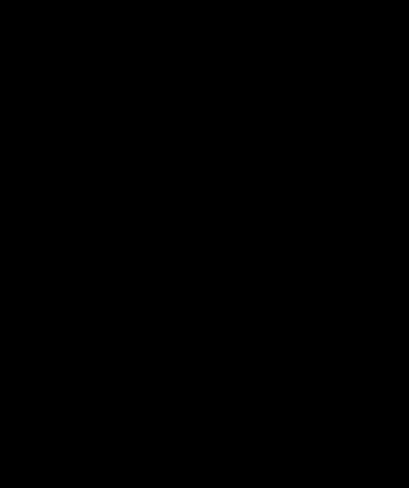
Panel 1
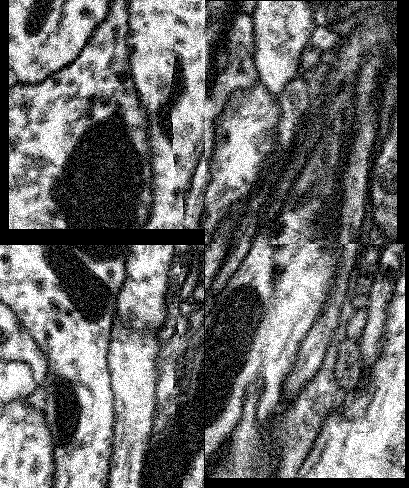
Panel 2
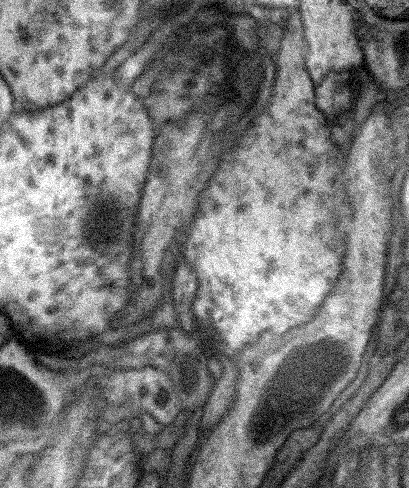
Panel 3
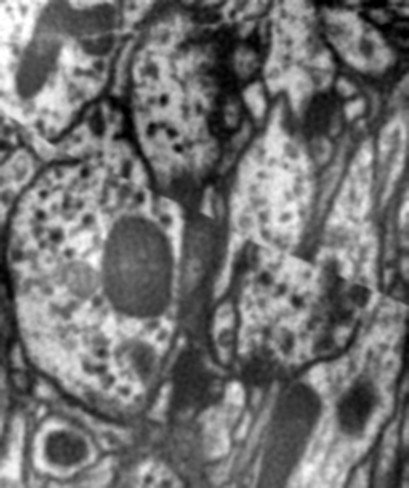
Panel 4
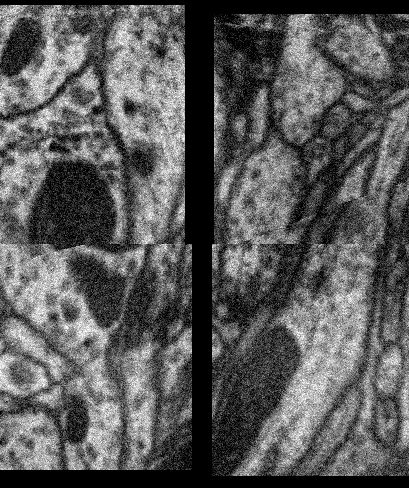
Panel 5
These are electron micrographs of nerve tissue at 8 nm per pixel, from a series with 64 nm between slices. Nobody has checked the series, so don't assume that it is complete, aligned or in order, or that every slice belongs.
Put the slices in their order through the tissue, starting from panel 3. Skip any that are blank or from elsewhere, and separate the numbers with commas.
3, 4, 5, 2

